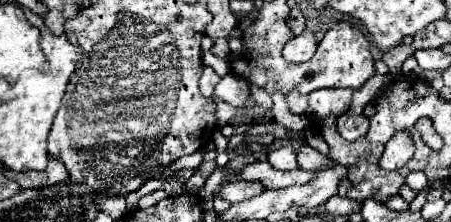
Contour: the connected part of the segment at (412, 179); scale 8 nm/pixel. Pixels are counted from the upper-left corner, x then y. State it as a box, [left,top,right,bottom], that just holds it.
[405,171,428,191]

